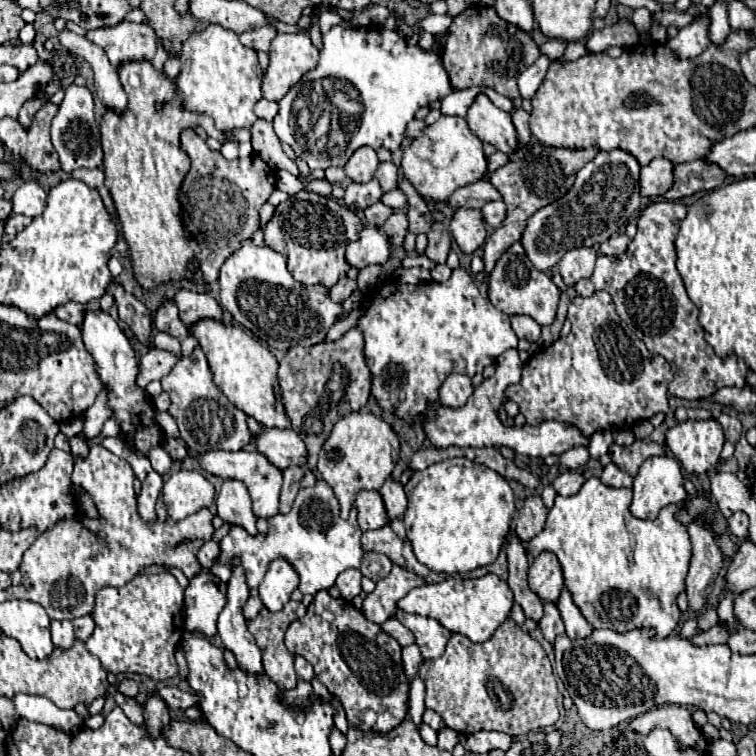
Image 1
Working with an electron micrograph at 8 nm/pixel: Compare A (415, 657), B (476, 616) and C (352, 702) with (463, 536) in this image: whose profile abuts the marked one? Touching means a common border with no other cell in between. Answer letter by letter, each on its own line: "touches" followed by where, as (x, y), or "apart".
A: apart
B: touches (452, 575)
C: apart

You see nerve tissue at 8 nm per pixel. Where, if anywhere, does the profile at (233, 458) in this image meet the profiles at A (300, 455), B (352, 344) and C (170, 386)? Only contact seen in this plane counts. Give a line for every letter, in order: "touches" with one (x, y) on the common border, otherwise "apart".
A: touches (270, 461)
B: touches (279, 491)
C: touches (220, 449)

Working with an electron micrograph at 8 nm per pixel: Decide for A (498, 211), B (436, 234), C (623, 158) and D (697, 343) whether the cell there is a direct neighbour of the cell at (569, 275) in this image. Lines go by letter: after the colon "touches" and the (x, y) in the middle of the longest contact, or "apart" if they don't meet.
A: apart
B: apart
C: touches (572, 249)
D: touches (594, 266)

